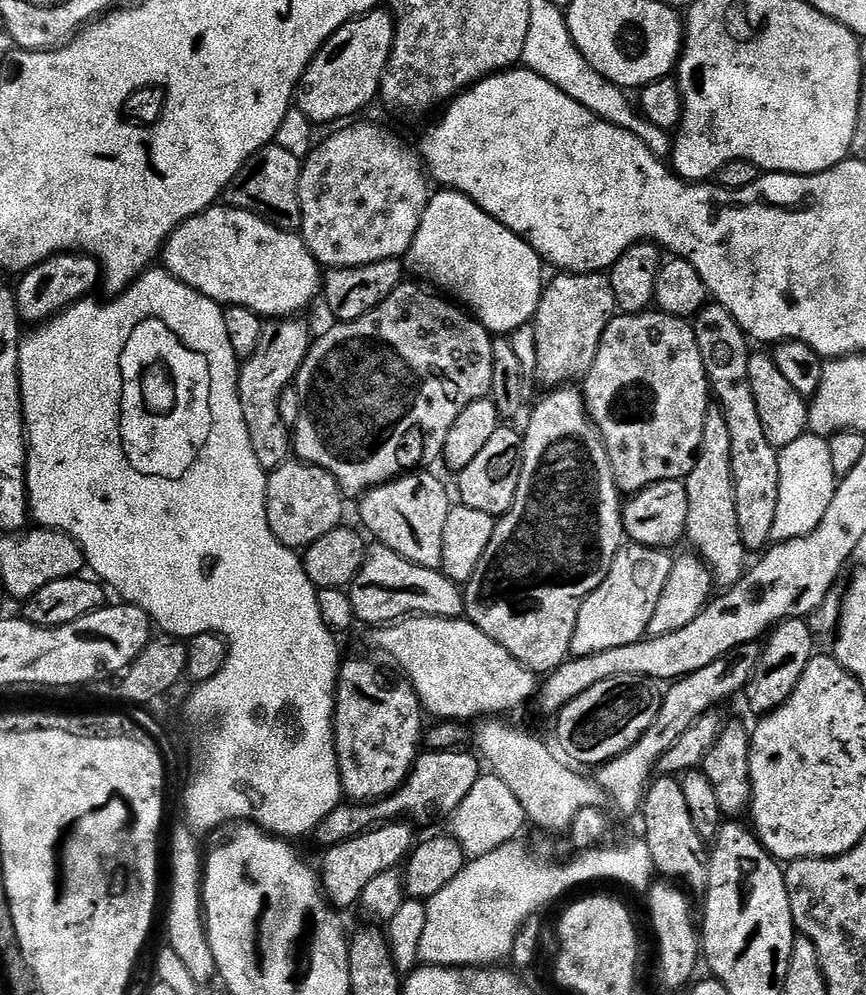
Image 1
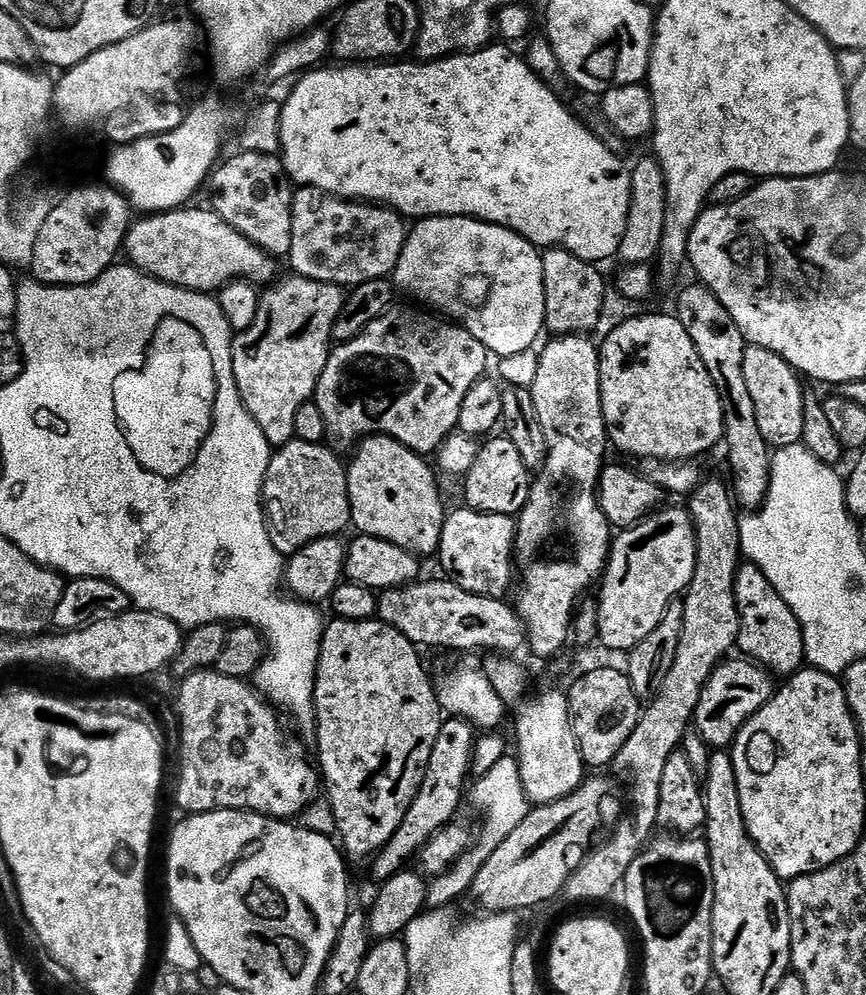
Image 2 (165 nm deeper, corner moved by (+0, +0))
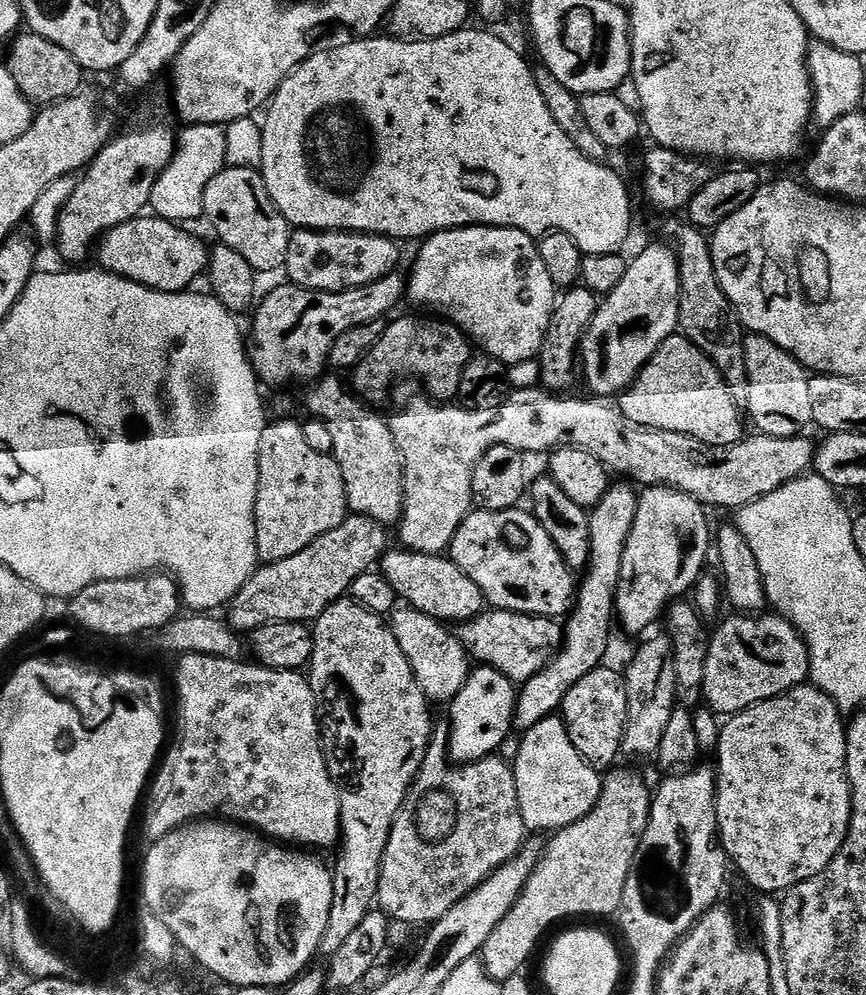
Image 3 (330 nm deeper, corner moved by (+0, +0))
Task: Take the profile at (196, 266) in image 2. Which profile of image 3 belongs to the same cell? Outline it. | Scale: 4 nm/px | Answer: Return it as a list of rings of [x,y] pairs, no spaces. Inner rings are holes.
[[[141,214],[130,222],[122,222],[114,226],[101,236],[98,241],[98,256],[100,252],[99,267],[106,272],[112,272],[116,276],[121,276],[127,280],[138,282],[147,288],[153,288],[159,292],[183,292],[191,289],[196,279],[205,275],[208,267],[209,245],[204,245],[192,232],[187,232],[187,227],[179,223],[166,221],[160,216],[153,214]]]

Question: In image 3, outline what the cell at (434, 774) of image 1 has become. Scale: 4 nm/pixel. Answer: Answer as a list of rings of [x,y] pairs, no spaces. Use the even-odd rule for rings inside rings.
[[[613,483],[602,498],[602,502],[598,502],[596,507],[591,509],[590,558],[588,559],[588,567],[583,573],[583,576],[585,575],[584,581],[582,579],[579,581],[572,611],[568,613],[566,623],[563,625],[564,643],[560,651],[552,657],[551,662],[541,672],[534,674],[534,678],[519,685],[516,694],[516,713],[512,719],[513,729],[517,733],[526,733],[534,726],[538,726],[538,722],[542,722],[548,716],[557,715],[563,709],[566,694],[570,694],[570,690],[578,682],[582,682],[582,678],[586,678],[586,674],[590,674],[595,668],[599,668],[605,663],[604,655],[607,654],[608,643],[612,640],[612,624],[614,628],[616,591],[620,585],[620,575],[622,574],[622,554],[626,550],[626,538],[630,538],[630,530],[634,530],[634,518],[638,514],[638,506],[640,505],[637,489],[631,483],[620,483],[624,484]]]

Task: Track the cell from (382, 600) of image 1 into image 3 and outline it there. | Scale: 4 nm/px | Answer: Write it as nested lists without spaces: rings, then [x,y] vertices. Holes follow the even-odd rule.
[[[485,610],[479,616],[463,621],[458,635],[473,661],[506,674],[506,678],[517,685],[524,684],[541,672],[564,643],[563,627],[553,617],[503,610]]]

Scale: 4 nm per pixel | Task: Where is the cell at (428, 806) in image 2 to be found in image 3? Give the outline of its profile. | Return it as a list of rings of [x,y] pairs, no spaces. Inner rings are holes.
[[[476,666],[466,678],[466,686],[447,705],[450,721],[448,755],[458,764],[474,764],[499,753],[502,742],[513,731],[517,685],[506,674],[487,666]]]

